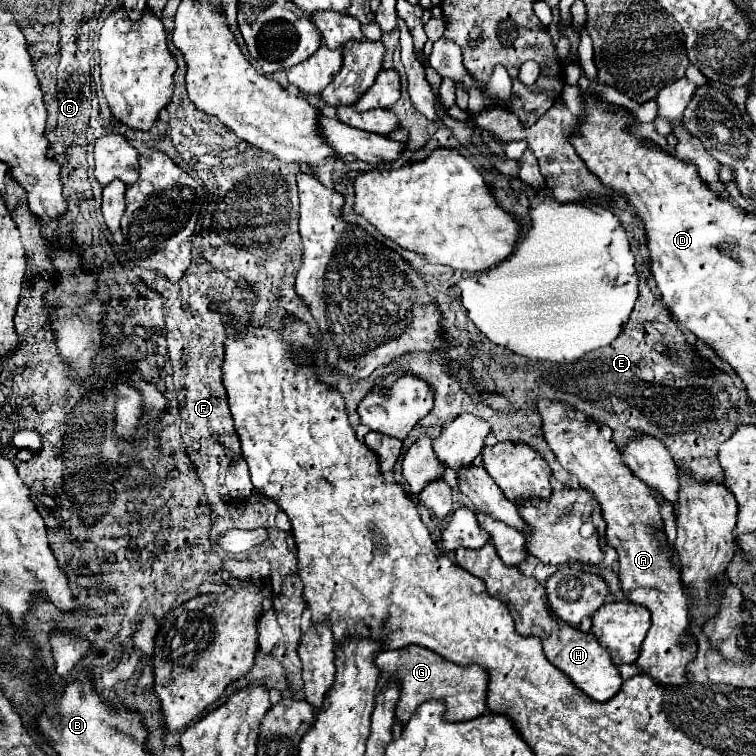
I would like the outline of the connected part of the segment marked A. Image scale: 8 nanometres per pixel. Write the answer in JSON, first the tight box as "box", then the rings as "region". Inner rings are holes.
{"box":[537,400,697,686],"region":[[[539,400],[537,410],[543,418],[543,436],[559,464],[577,476],[581,488],[589,490],[601,506],[601,514],[607,524],[605,540],[619,554],[619,580],[625,596],[651,612],[651,628],[635,666],[659,686],[689,684],[687,664],[697,656],[697,640],[689,634],[689,608],[679,566],[671,560],[673,550],[669,546],[661,546],[653,538],[653,530],[663,528],[659,504],[641,478],[623,464],[621,452],[611,440],[609,426],[595,422],[565,402]]]}

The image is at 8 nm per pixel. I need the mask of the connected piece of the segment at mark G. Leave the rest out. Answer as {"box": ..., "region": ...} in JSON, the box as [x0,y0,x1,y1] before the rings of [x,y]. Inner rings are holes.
{"box":[375,646,487,726],"region":[[[405,646],[401,650],[383,650],[375,656],[375,666],[381,670],[381,678],[385,684],[395,682],[401,690],[399,702],[395,708],[395,720],[399,726],[405,726],[413,714],[413,710],[427,702],[439,700],[445,704],[445,720],[473,720],[487,712],[485,692],[487,692],[487,672],[479,666],[457,666],[433,650],[423,646]]]}

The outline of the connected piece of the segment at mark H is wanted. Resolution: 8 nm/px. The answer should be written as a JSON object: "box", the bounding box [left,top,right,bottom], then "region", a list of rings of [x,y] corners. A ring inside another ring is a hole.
{"box":[455,544,623,702],"region":[[[485,544],[481,550],[457,548],[455,558],[457,558],[457,564],[463,570],[471,572],[473,576],[477,576],[477,578],[481,578],[485,582],[487,592],[491,596],[497,596],[501,602],[507,602],[509,606],[513,606],[517,610],[519,616],[513,616],[517,634],[521,634],[521,636],[539,636],[541,642],[543,642],[543,654],[547,656],[547,660],[555,668],[561,668],[561,672],[569,680],[573,680],[573,684],[583,694],[587,694],[591,700],[607,702],[609,698],[613,698],[619,692],[623,680],[619,676],[617,666],[611,662],[609,652],[597,644],[597,640],[595,640],[595,636],[591,632],[585,634],[585,632],[569,626],[563,620],[557,622],[557,618],[553,616],[553,612],[547,606],[545,590],[535,578],[527,578],[515,566],[505,566],[501,562],[499,554],[495,552],[493,544]]]}

